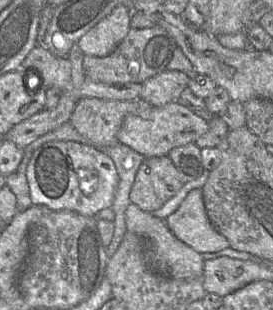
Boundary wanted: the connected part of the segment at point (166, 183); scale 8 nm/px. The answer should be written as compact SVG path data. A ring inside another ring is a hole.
M166 156L146 158L140 165L130 191L130 202L152 213L161 208L183 186L179 173Z

